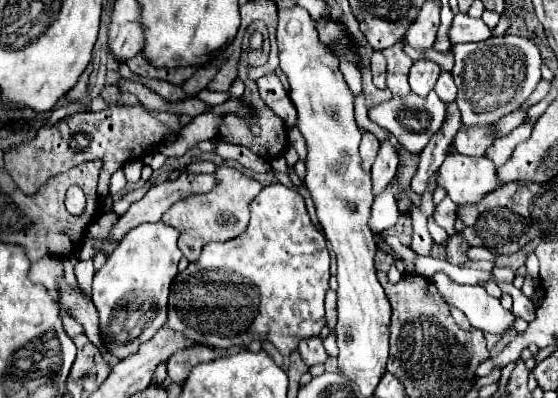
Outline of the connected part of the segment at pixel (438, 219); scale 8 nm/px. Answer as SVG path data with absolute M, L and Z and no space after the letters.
M445 197L445 199L437 205L437 209L435 209L435 213L433 213L433 219L435 219L435 223L441 225L449 235L453 235L453 233L455 233L453 225L455 225L455 219L457 219L457 211L459 211L459 205L455 205L449 197Z

